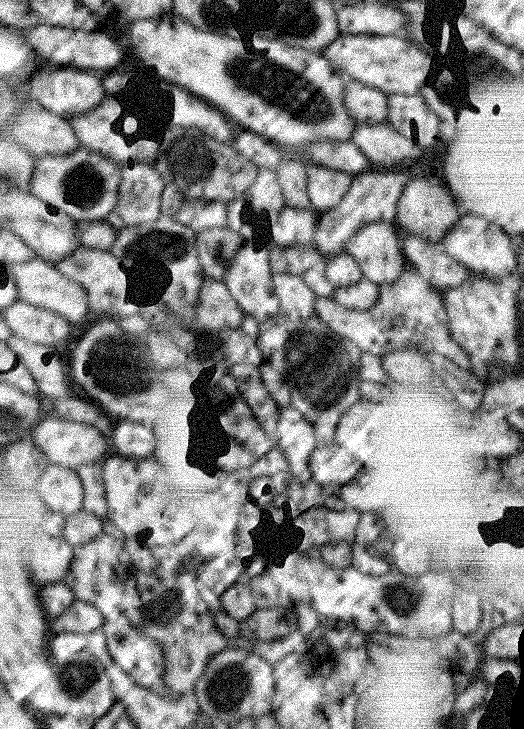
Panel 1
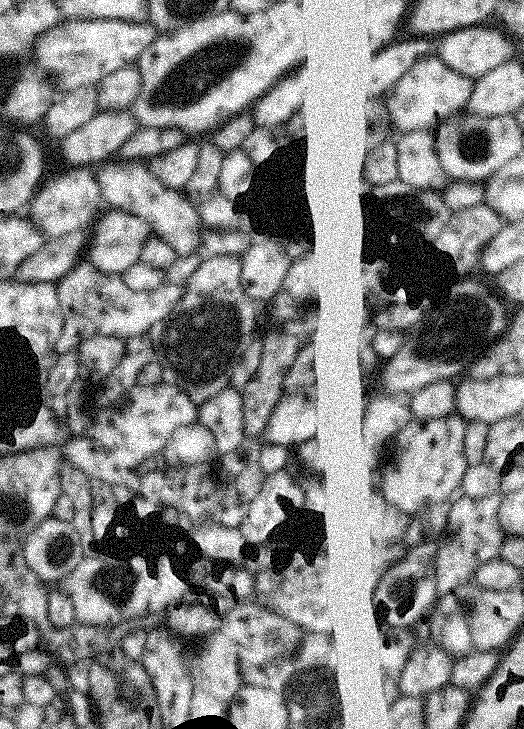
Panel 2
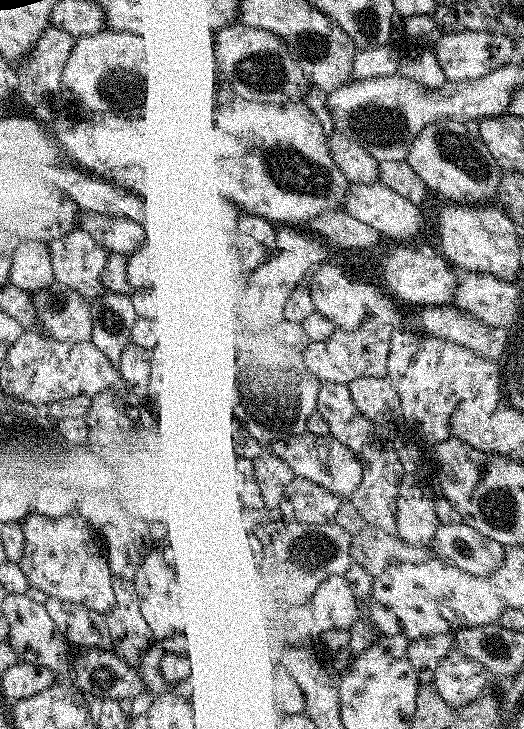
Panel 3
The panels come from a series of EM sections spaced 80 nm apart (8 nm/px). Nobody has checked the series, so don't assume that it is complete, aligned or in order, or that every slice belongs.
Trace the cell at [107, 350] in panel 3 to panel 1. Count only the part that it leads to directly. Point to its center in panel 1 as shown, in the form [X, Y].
[216, 247]

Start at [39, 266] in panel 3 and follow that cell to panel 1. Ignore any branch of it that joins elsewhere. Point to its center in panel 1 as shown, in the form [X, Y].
[137, 201]

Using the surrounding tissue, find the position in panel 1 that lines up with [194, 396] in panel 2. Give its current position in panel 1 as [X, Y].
[330, 417]

